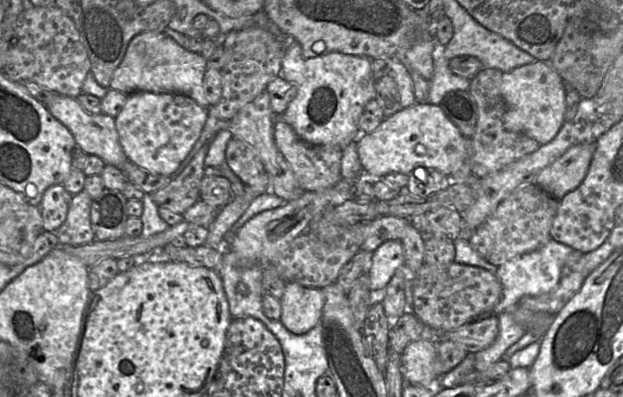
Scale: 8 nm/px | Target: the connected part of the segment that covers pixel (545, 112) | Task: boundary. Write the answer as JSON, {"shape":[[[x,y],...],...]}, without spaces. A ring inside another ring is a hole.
{"shape":[[[536,61],[504,73],[501,83],[505,102],[504,127],[535,139],[540,146],[550,143],[565,122],[566,92],[567,85],[549,62]]]}

